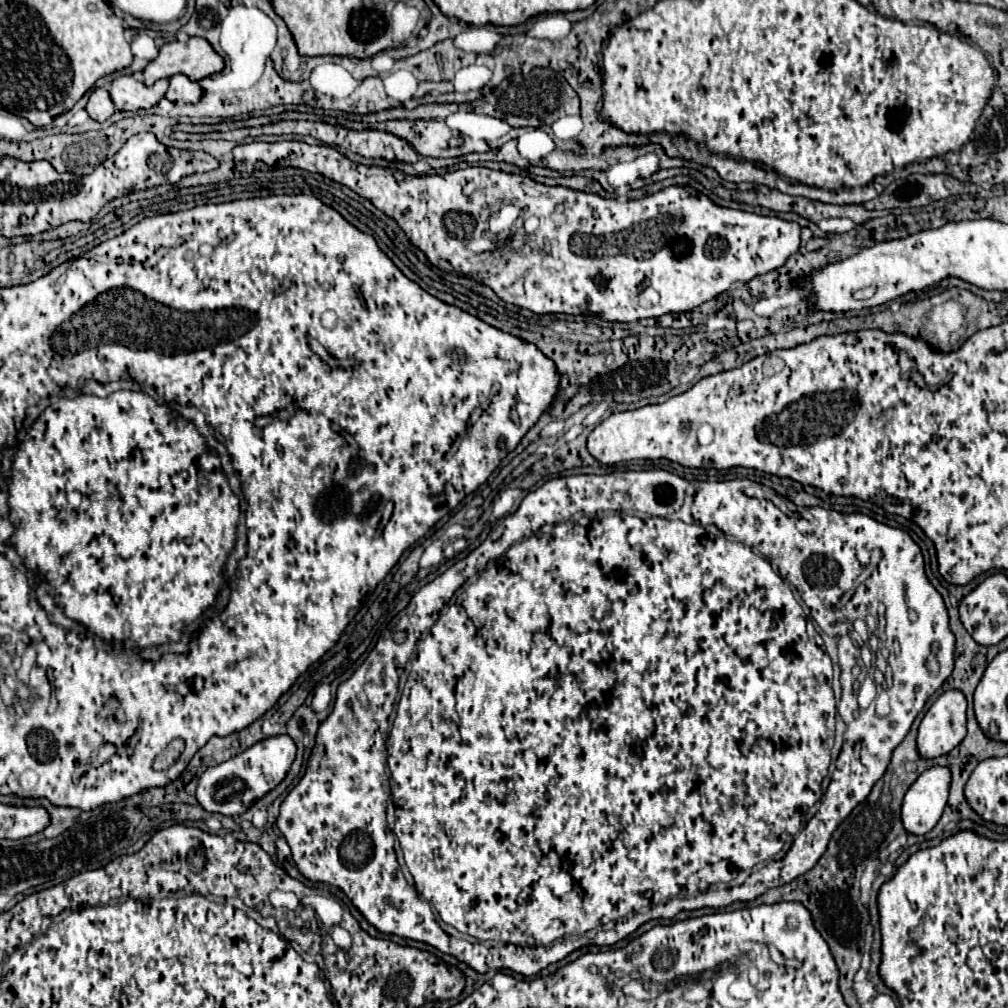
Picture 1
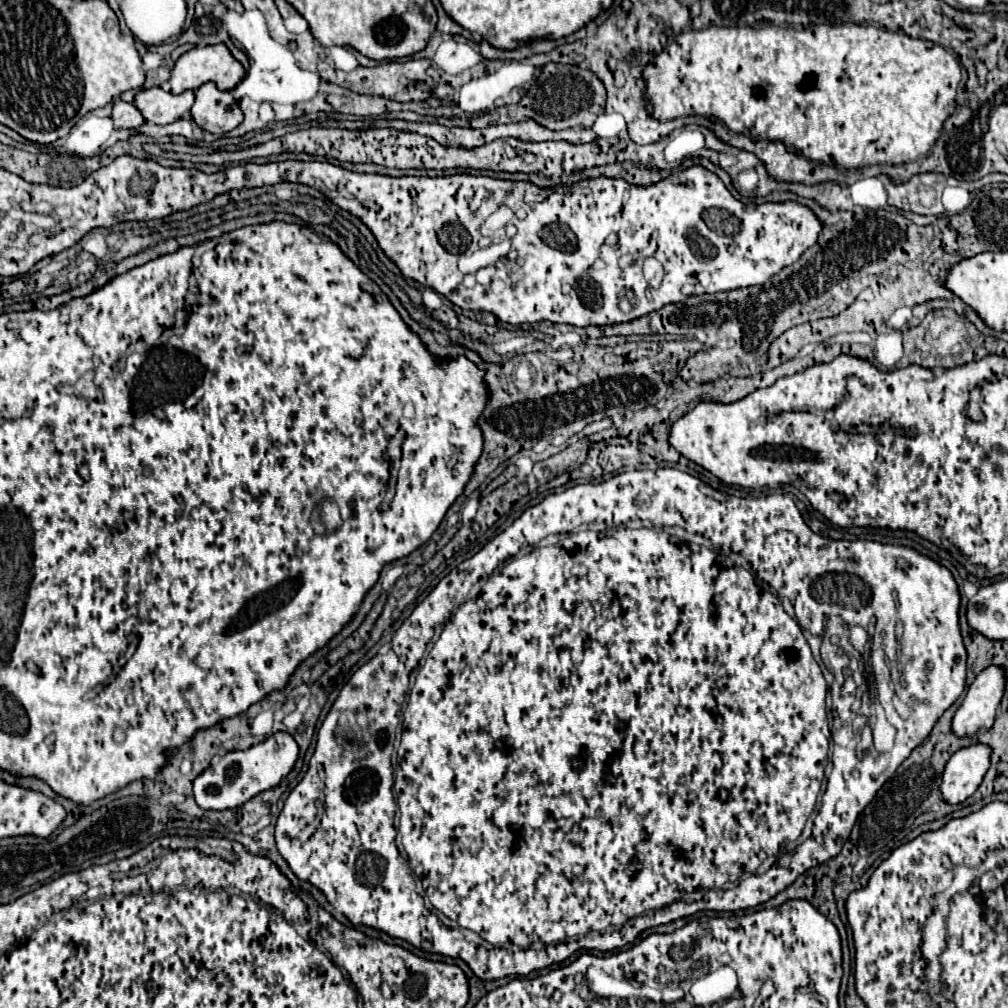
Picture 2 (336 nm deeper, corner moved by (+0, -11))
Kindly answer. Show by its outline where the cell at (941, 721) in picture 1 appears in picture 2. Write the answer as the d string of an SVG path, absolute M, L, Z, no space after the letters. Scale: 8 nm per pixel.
M1002 666L984 668L966 692L962 706L958 708L952 730L956 736L972 736L980 726L990 728L994 724L996 710L1002 702L1006 688L1006 674Z

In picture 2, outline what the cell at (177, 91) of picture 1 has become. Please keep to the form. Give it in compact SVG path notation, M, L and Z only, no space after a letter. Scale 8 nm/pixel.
M206 82L196 90L192 118L202 130L220 136L234 130L244 120L244 114L232 92L220 92L214 82Z

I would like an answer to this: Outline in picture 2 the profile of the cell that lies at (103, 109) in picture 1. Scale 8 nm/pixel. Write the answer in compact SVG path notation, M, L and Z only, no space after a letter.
M114 102L114 110L112 110L112 122L116 128L140 128L144 124L144 116L140 114L140 110L134 104L126 104L126 102Z

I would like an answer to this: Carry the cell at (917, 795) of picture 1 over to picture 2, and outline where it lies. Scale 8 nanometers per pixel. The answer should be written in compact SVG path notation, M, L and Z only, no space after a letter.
M976 742L968 748L958 750L948 760L940 786L942 798L948 804L960 804L978 790L980 782L984 780L984 774L988 772L990 754L992 750L988 750L988 746Z

